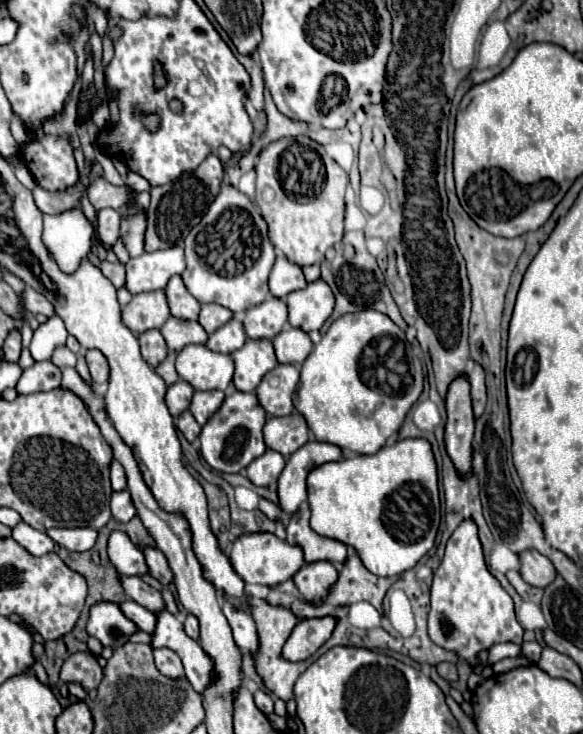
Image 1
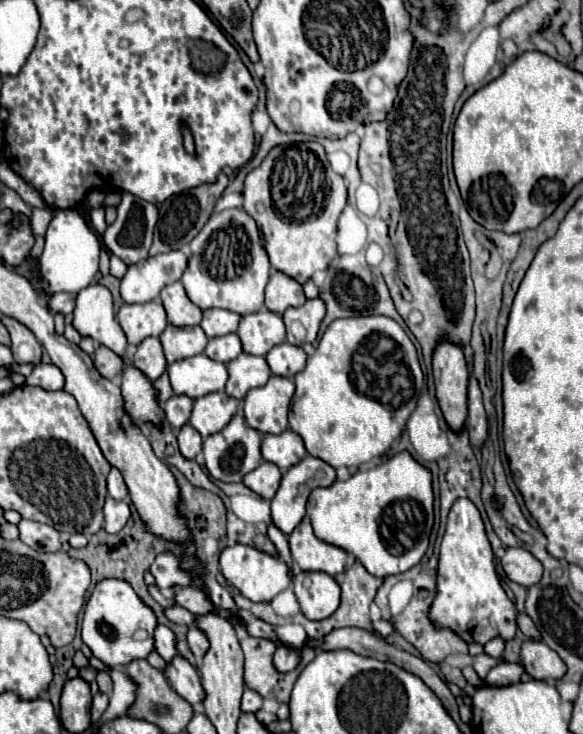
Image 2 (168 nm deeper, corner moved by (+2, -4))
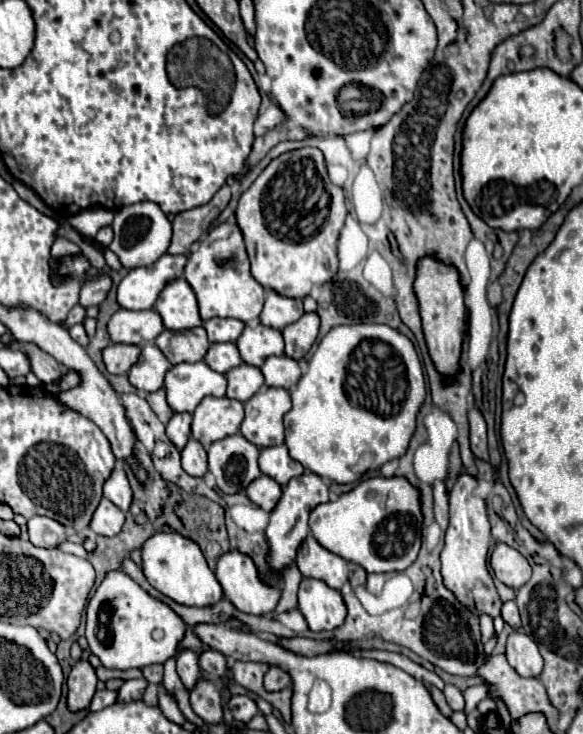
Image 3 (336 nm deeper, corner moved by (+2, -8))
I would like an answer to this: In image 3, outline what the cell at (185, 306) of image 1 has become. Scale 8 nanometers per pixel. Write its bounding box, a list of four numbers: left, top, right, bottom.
[155,277,203,331]

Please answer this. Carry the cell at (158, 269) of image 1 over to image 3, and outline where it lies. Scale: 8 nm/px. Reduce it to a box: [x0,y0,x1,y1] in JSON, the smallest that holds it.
[117,255,185,309]

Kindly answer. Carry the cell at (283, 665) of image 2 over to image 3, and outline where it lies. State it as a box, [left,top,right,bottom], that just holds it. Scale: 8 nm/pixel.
[265,665,291,691]

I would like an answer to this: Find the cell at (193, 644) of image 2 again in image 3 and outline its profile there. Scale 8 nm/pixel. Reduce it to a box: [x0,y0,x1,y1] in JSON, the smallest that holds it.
[199,649,227,683]

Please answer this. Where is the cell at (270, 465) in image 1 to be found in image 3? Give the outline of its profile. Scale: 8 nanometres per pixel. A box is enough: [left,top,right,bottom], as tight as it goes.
[245,475,281,511]

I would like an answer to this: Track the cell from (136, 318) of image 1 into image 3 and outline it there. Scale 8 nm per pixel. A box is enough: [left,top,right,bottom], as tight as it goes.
[107,309,165,347]

